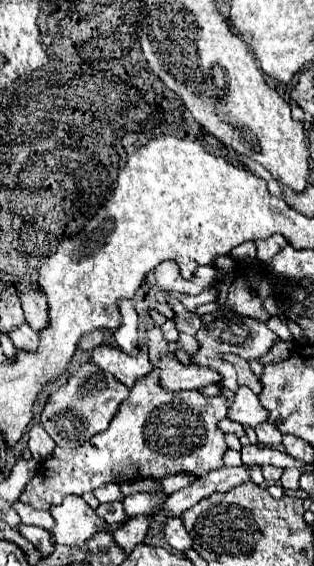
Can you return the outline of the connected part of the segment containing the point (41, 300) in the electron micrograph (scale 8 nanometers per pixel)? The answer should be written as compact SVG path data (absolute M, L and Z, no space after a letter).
M27 289L19 295L23 311L25 311L25 319L31 325L33 331L41 331L45 329L47 323L47 301L45 295L39 295L35 289Z

